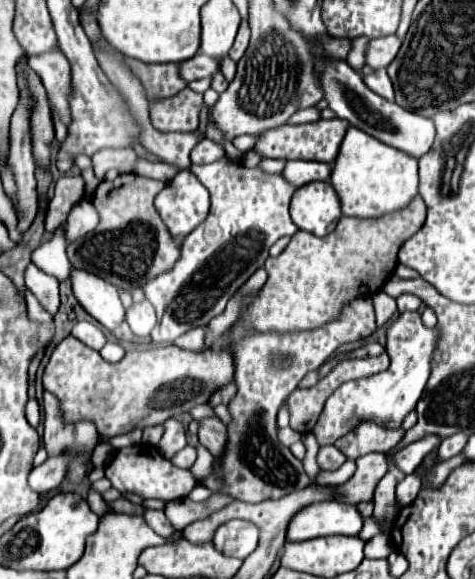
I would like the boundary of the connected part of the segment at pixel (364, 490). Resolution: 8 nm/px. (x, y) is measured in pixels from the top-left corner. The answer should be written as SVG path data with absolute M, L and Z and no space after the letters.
M367 454L357 458L357 472L351 482L343 484L343 490L347 490L347 498L343 498L343 502L359 504L363 500L371 500L377 482L389 472L389 466L391 460L387 454Z

